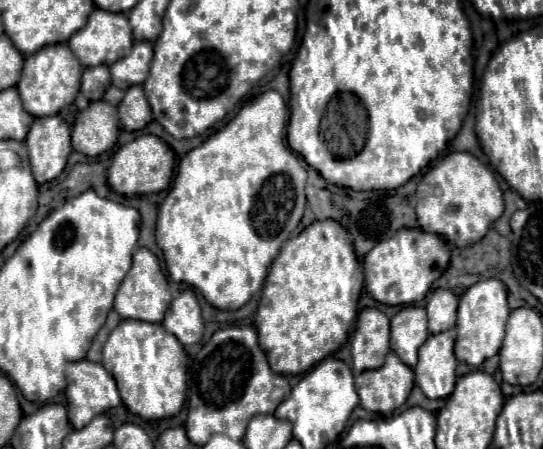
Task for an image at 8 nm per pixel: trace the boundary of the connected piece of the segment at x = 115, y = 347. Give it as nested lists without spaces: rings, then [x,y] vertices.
[[[124,319],[108,335],[102,365],[118,383],[120,397],[130,413],[148,421],[174,417],[186,397],[186,351],[160,323]]]

